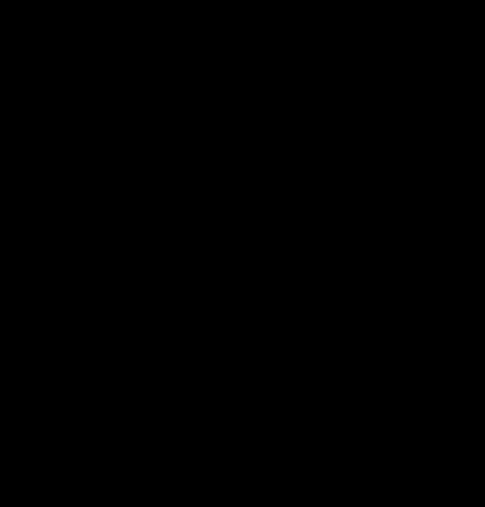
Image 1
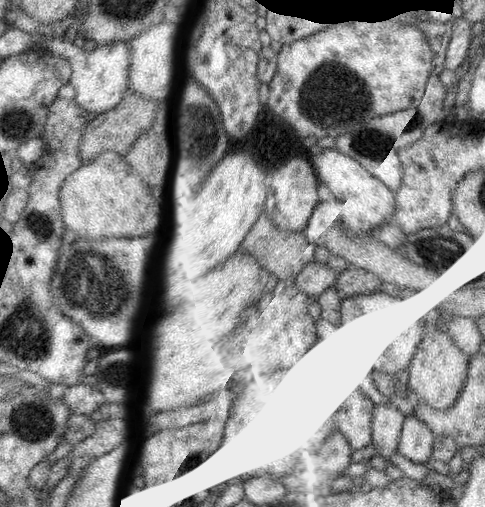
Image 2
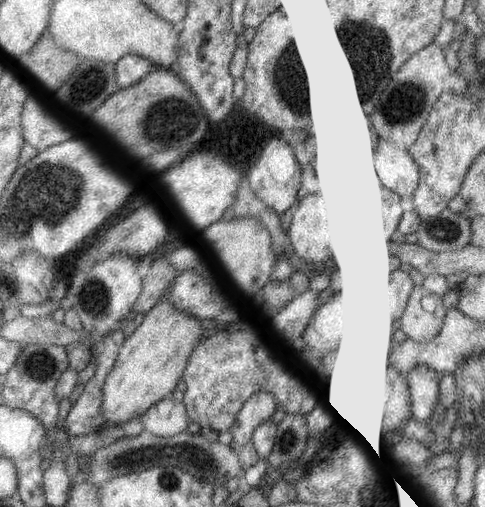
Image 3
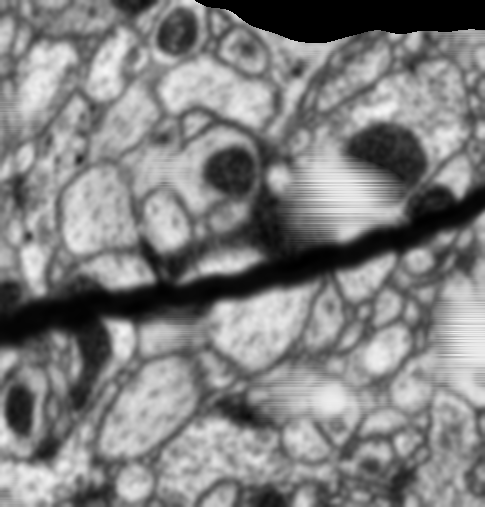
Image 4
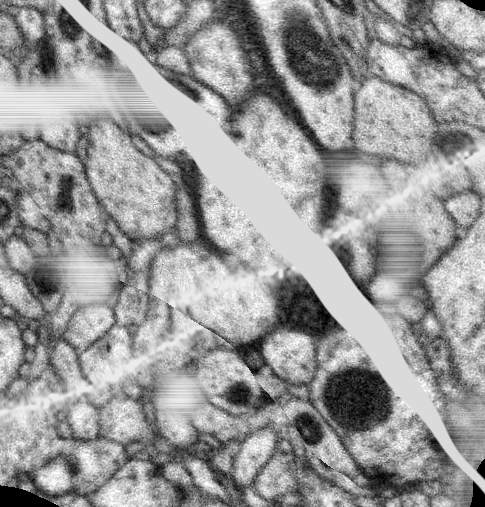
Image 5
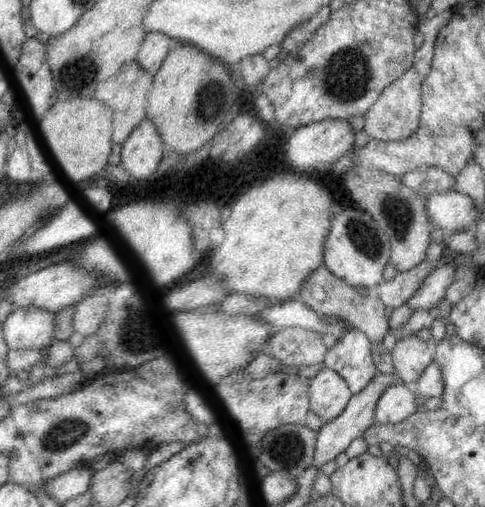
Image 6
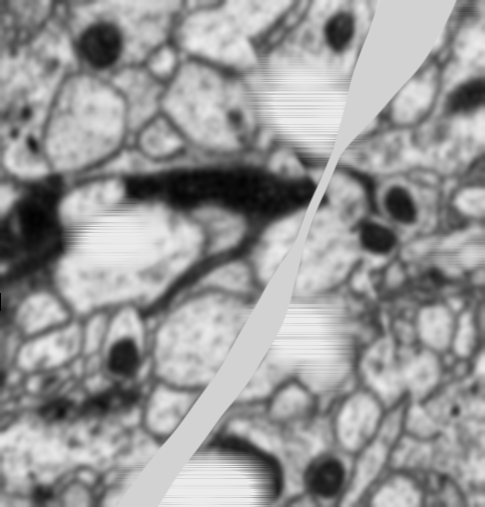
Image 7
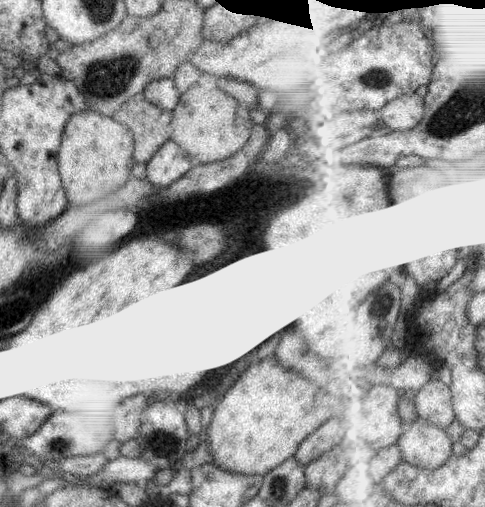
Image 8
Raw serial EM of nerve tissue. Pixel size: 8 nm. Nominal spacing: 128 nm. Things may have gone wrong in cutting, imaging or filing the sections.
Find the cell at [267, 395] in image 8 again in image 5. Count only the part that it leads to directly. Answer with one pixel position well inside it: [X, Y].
[133, 188]

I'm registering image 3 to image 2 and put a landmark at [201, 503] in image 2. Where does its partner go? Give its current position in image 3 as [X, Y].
[213, 448]

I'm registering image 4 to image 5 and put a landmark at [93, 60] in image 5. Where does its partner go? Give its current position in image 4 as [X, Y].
[69, 442]

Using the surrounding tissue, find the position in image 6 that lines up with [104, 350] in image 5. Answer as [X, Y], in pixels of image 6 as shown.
[342, 371]

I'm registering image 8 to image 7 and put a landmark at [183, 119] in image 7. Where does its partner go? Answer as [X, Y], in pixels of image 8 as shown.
[185, 150]

